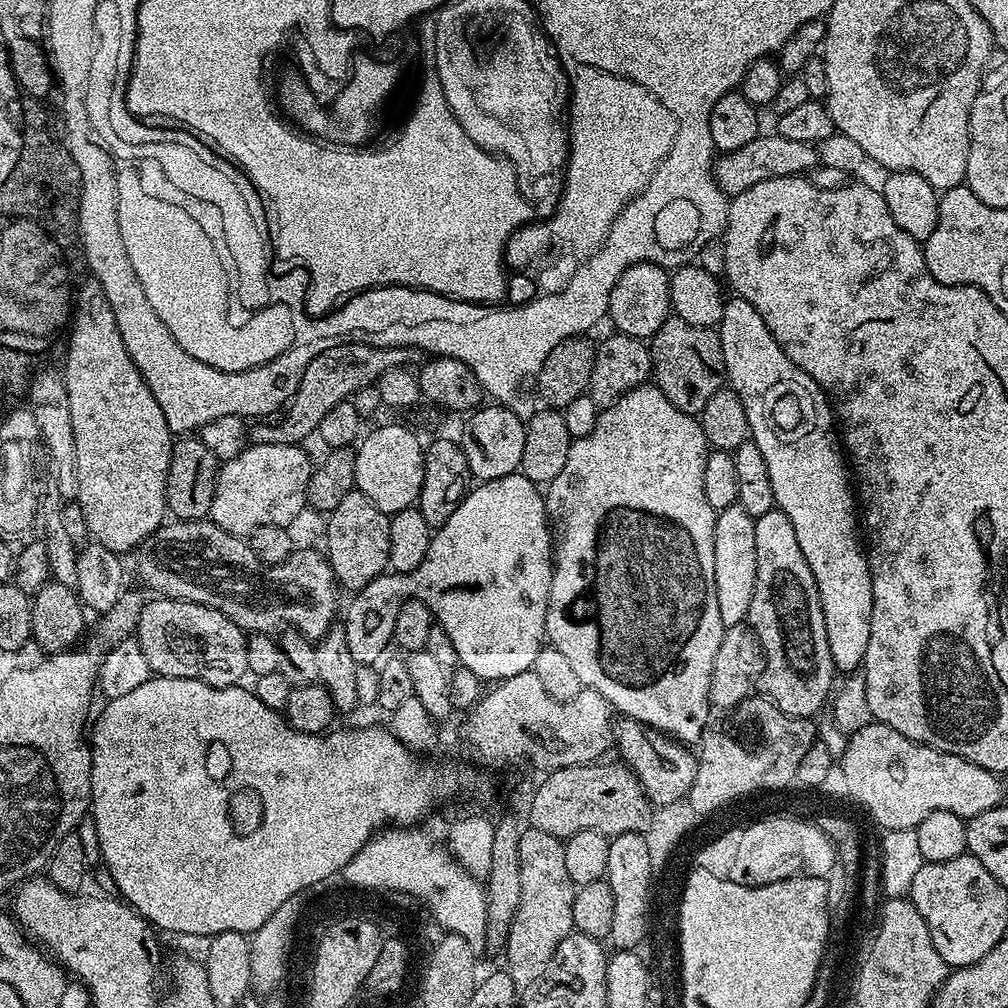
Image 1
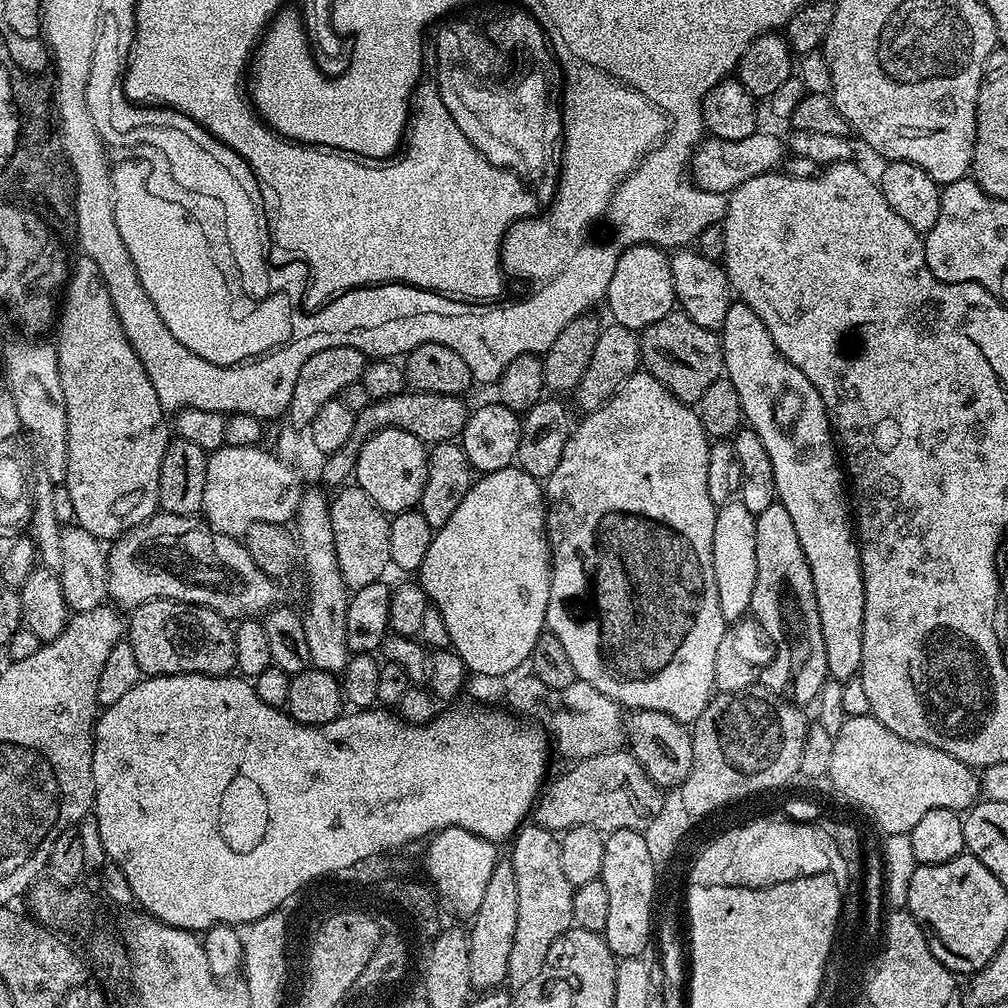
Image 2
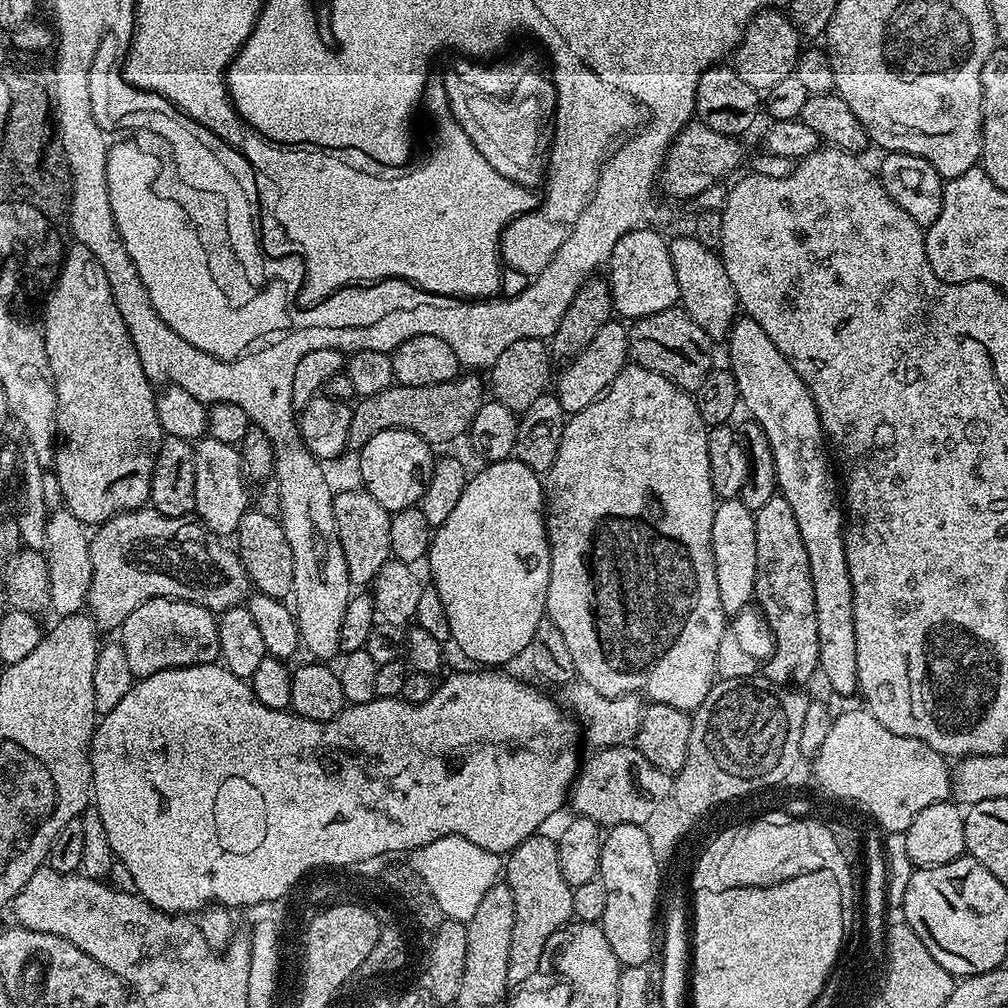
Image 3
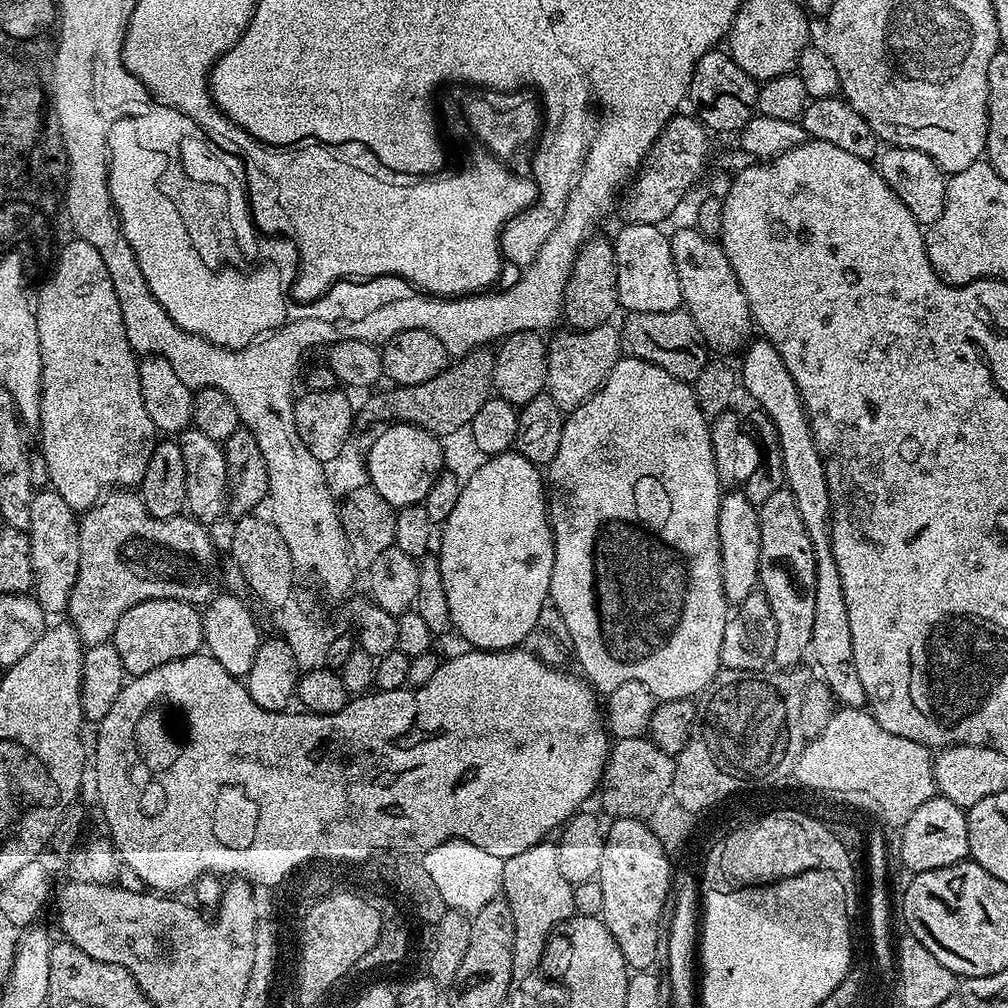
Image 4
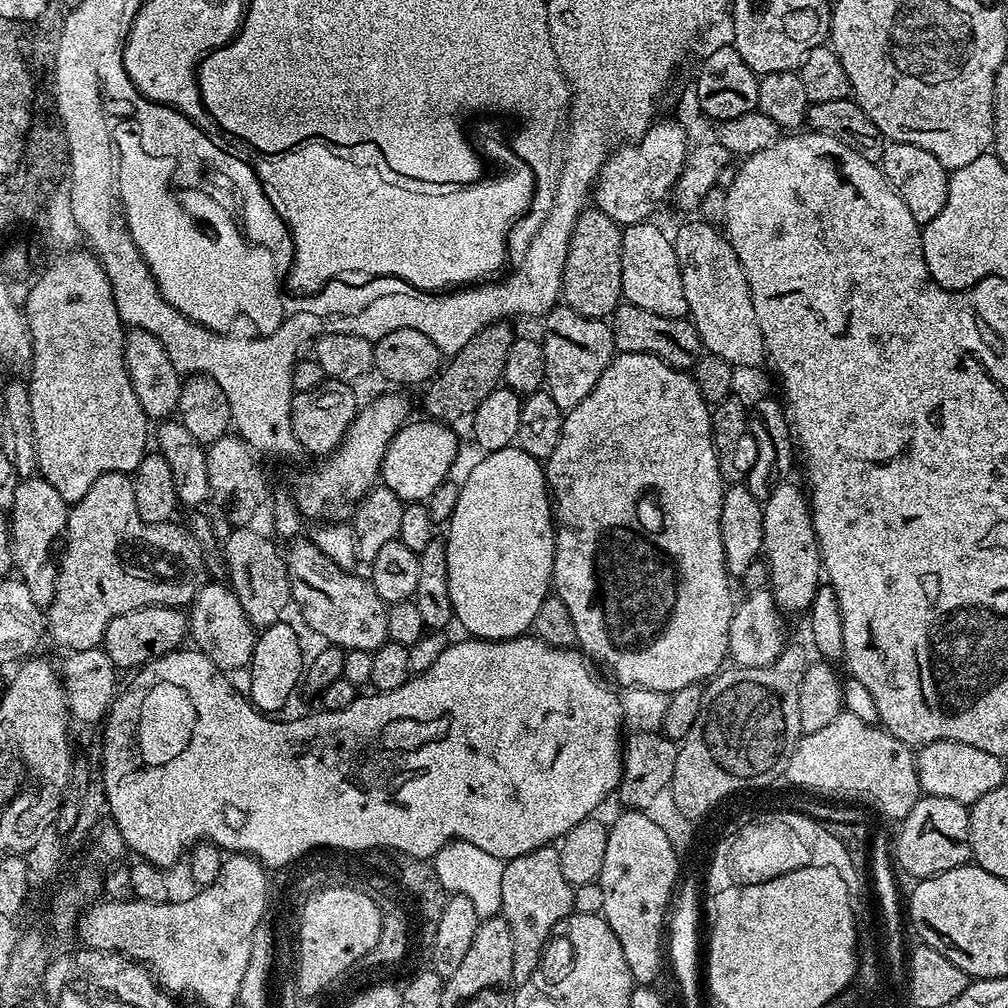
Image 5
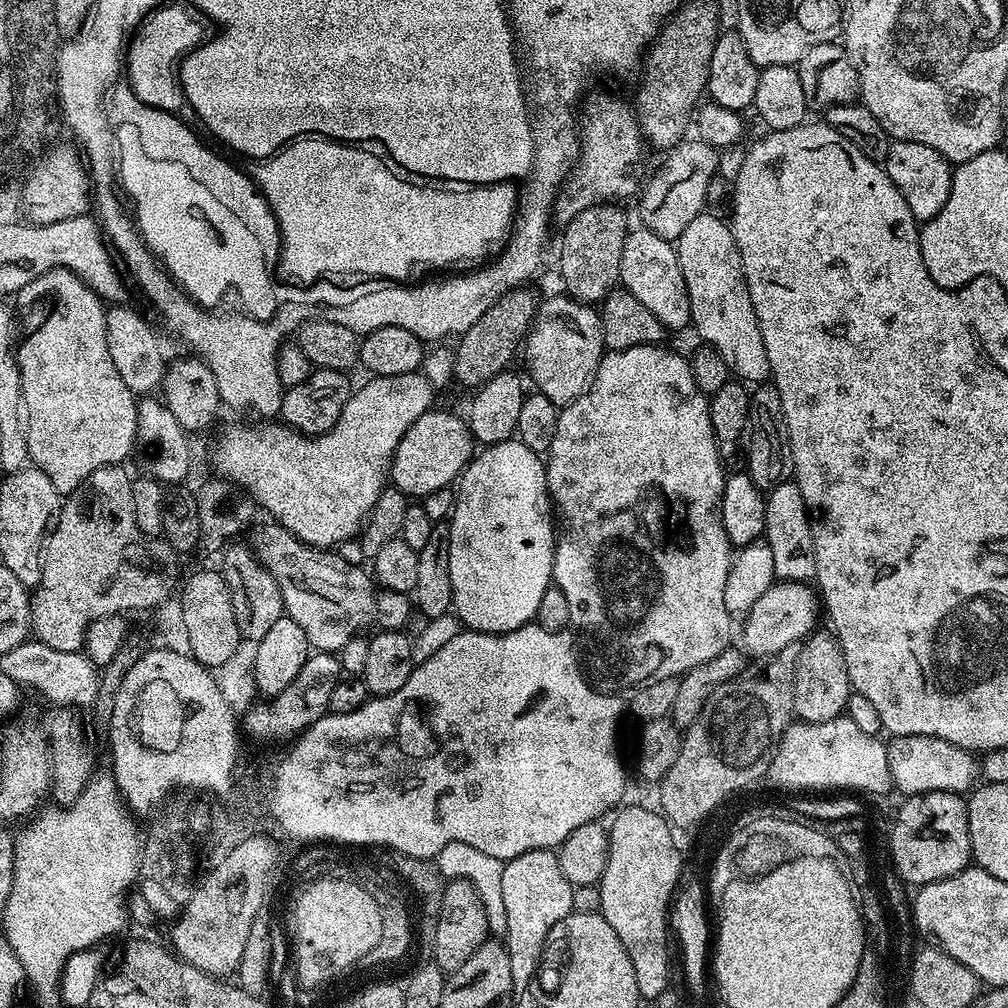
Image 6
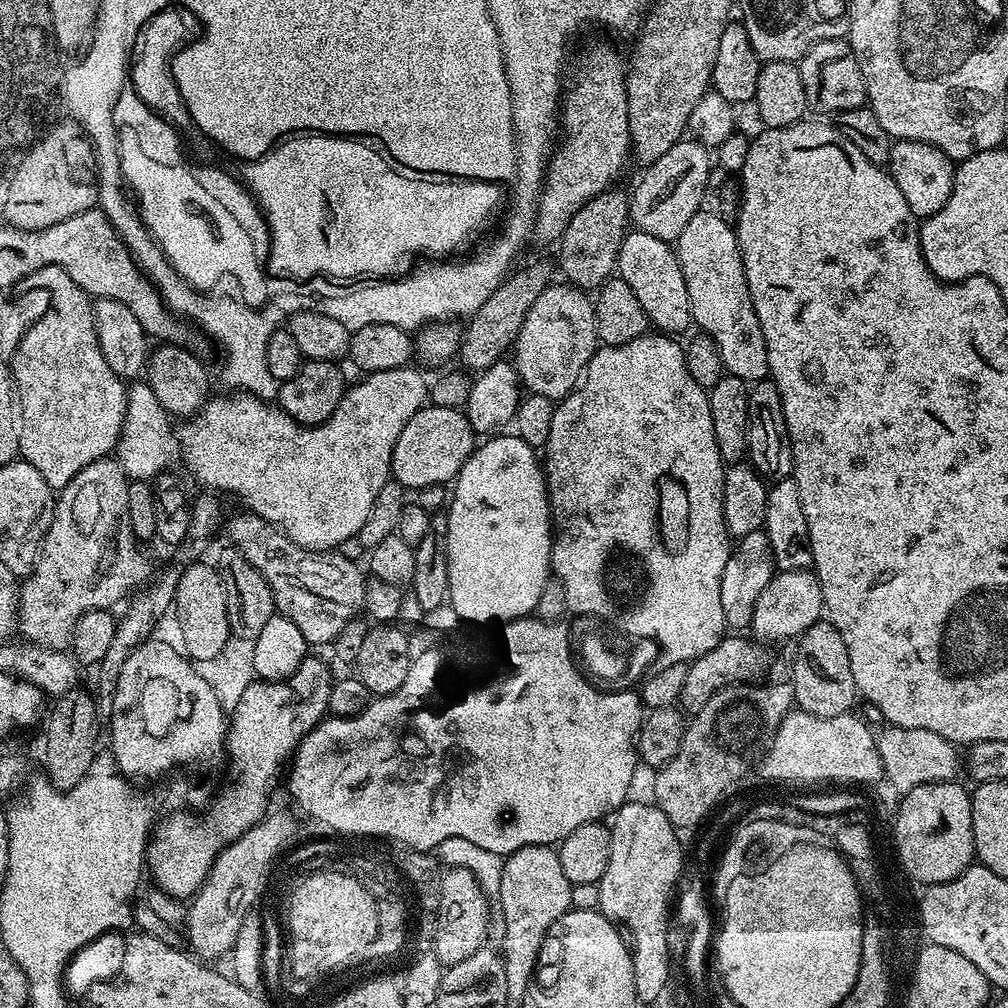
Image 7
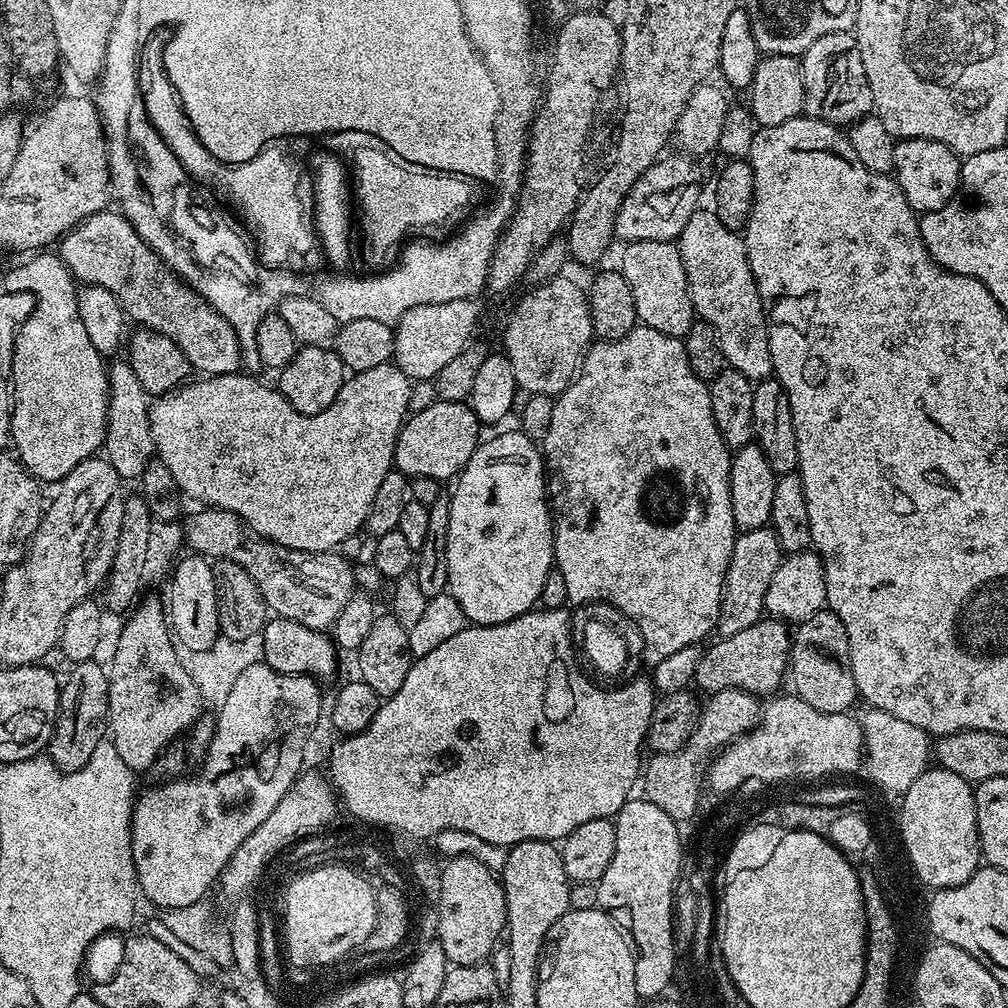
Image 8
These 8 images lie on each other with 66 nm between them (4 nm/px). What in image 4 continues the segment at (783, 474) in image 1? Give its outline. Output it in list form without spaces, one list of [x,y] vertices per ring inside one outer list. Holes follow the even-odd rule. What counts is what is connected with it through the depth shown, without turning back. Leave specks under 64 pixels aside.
[[[763,338],[753,339],[743,349],[743,356],[744,361],[738,364],[738,376],[742,381],[743,391],[745,388],[756,399],[755,407],[768,415],[778,430],[778,442],[784,467],[784,483],[794,494],[794,502],[798,502],[798,511],[802,514],[802,523],[806,526],[806,534],[810,534],[810,546],[814,546],[816,585],[814,586],[814,634],[810,649],[811,659],[816,659],[816,664],[820,667],[819,679],[835,694],[837,701],[843,707],[864,708],[868,699],[866,690],[862,690],[862,681],[858,679],[858,670],[854,666],[854,645],[850,639],[850,614],[846,614],[846,598],[842,596],[842,578],[838,578],[838,566],[834,566],[832,503],[828,493],[824,463],[812,437],[812,431],[808,425],[808,415],[804,413],[804,403],[798,394],[798,386],[794,386],[794,378],[790,378],[790,370],[786,370],[786,362],[782,362],[782,354],[778,354],[778,350],[774,350],[771,342]]]

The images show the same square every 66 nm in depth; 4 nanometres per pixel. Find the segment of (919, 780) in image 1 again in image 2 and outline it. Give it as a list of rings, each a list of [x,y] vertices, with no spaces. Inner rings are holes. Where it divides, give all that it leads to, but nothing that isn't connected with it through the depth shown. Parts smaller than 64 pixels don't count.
[[[871,714],[849,715],[840,725],[840,730],[835,733],[834,739],[837,745],[835,760],[832,761],[832,773],[836,784],[849,796],[853,796],[853,799],[872,807],[877,819],[884,824],[885,828],[891,829],[891,836],[911,833],[912,828],[918,826],[921,818],[930,814],[930,810],[945,808],[951,812],[963,813],[977,803],[981,795],[980,776],[968,765],[928,744],[898,738],[898,734],[886,730],[886,726],[882,726],[882,722],[878,722]]]

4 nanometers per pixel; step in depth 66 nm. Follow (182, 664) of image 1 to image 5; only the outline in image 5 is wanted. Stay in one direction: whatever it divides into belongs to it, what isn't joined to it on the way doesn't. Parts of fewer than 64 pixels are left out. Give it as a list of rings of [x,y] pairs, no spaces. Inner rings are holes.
[[[157,606],[130,610],[126,614],[115,616],[110,626],[106,626],[102,647],[105,654],[116,663],[117,669],[139,670],[151,660],[177,651],[183,645],[180,643],[188,639],[187,615],[176,606]]]

